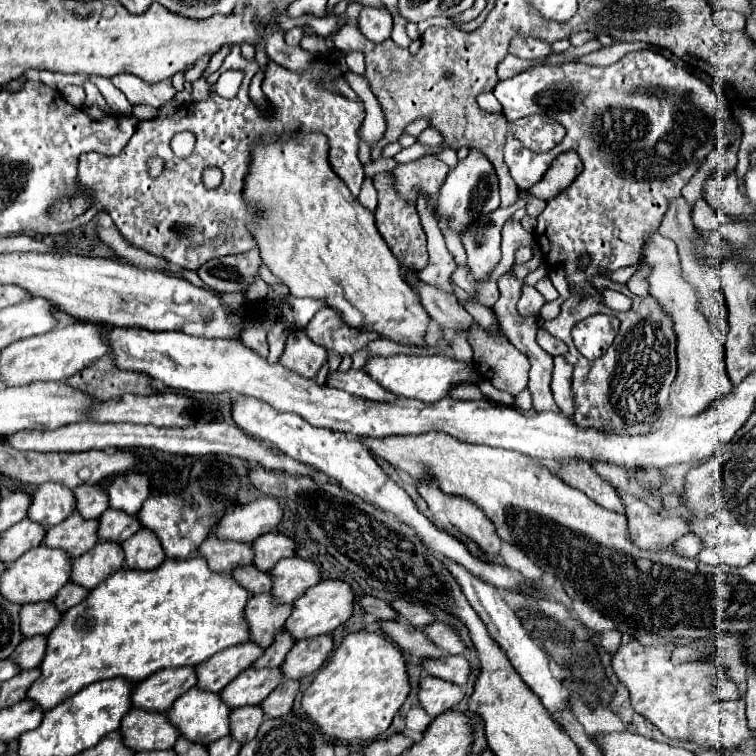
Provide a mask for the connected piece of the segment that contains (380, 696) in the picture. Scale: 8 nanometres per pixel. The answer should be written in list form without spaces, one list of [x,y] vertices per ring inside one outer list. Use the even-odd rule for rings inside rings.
[[[354,632],[332,650],[302,696],[302,710],[332,740],[374,740],[392,722],[410,692],[402,652],[384,636]]]

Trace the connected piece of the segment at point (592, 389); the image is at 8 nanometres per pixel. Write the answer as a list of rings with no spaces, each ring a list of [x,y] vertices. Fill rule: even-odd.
[[[570,290],[570,298],[560,306],[560,316],[554,320],[542,322],[542,328],[548,330],[554,338],[562,340],[568,346],[564,358],[574,366],[574,400],[576,414],[574,422],[580,426],[592,426],[604,432],[616,434],[644,434],[658,430],[660,418],[670,414],[668,392],[670,384],[676,378],[676,332],[672,328],[672,316],[652,300],[652,296],[630,296],[634,306],[630,312],[612,312],[620,320],[620,332],[608,350],[596,358],[584,358],[572,342],[572,326],[584,320],[590,314],[606,314],[606,306],[600,296],[584,298],[578,292]]]

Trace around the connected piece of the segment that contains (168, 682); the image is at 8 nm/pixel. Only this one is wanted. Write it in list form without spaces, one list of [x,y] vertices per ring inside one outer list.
[[[194,668],[160,670],[132,688],[132,708],[146,712],[166,712],[174,704],[174,700],[188,692],[194,684]]]

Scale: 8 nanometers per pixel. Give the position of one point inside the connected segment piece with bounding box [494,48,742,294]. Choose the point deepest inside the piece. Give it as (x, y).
(614, 116)

